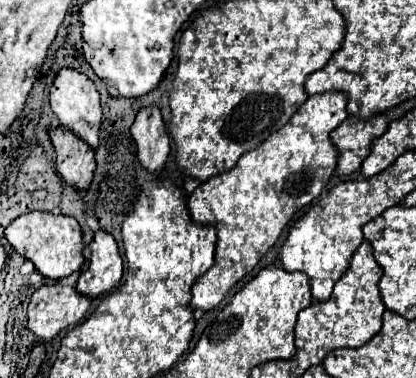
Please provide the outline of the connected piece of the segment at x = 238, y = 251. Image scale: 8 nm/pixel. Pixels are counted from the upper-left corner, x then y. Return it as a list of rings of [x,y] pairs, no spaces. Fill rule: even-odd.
[[[336,90],[310,96],[284,128],[270,134],[258,148],[242,154],[230,172],[212,176],[188,196],[194,222],[214,224],[218,234],[216,262],[192,286],[190,304],[194,310],[216,308],[230,288],[252,272],[268,248],[274,246],[296,212],[316,202],[336,170],[338,148],[332,144],[330,132],[346,120],[346,104],[346,94]]]

